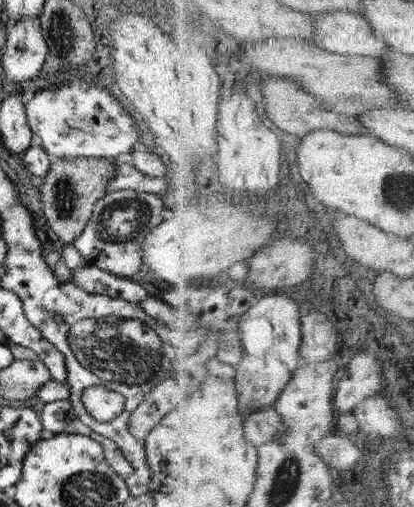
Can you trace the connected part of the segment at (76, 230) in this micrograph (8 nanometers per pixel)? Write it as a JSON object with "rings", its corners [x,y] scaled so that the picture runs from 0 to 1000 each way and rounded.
{"rings":[[[150,312],[121,316],[116,337],[97,365],[97,396],[111,444],[155,481],[171,481],[198,462],[225,404],[258,377],[258,361],[273,353],[266,316],[237,312]]]}

